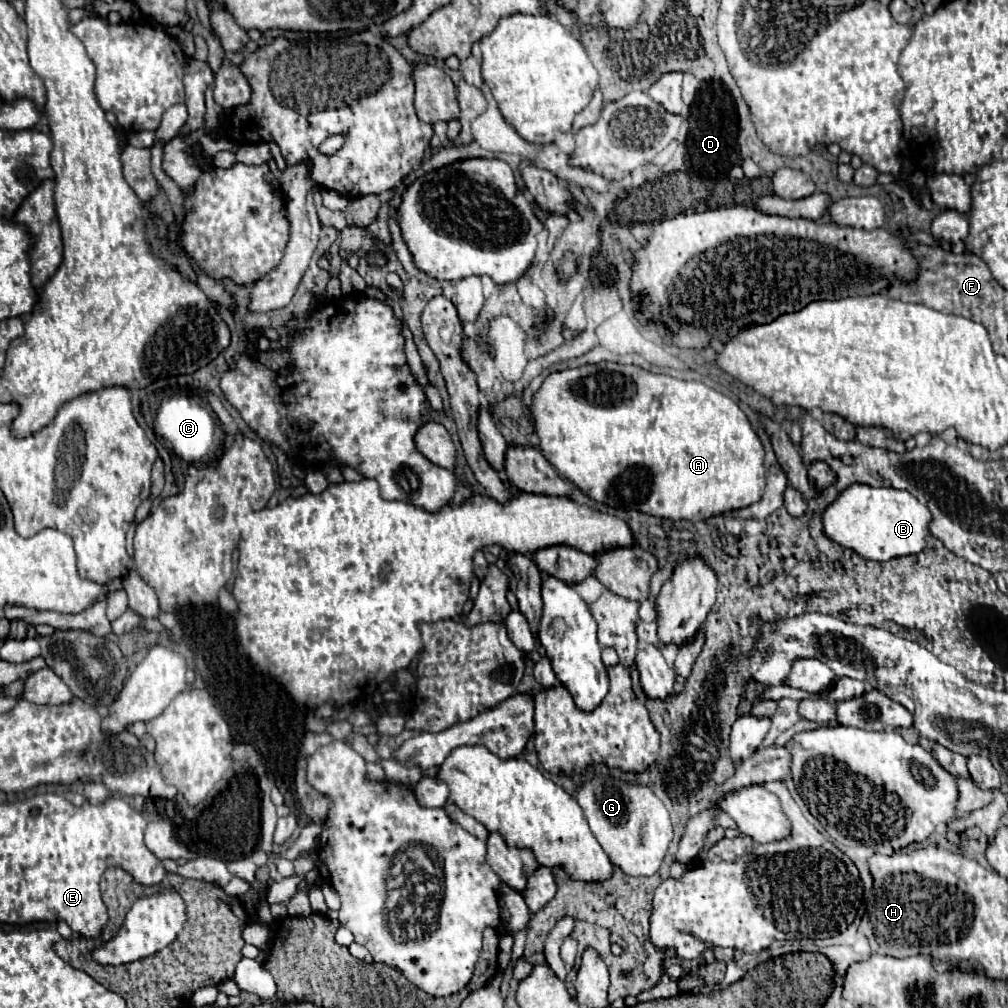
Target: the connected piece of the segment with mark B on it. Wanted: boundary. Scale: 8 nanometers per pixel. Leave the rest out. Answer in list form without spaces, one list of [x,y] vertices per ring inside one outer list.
[[[853,485],[847,487],[823,513],[823,531],[835,543],[857,551],[865,559],[889,561],[893,557],[917,555],[927,547],[931,511],[909,491],[893,487]]]

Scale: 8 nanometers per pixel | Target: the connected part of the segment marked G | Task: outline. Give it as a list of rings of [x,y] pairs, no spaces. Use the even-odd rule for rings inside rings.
[[[593,775],[575,789],[573,799],[583,809],[593,837],[615,867],[635,877],[649,877],[659,871],[673,839],[673,825],[665,805],[657,799],[651,787],[623,779],[619,779],[617,785],[611,775]]]

